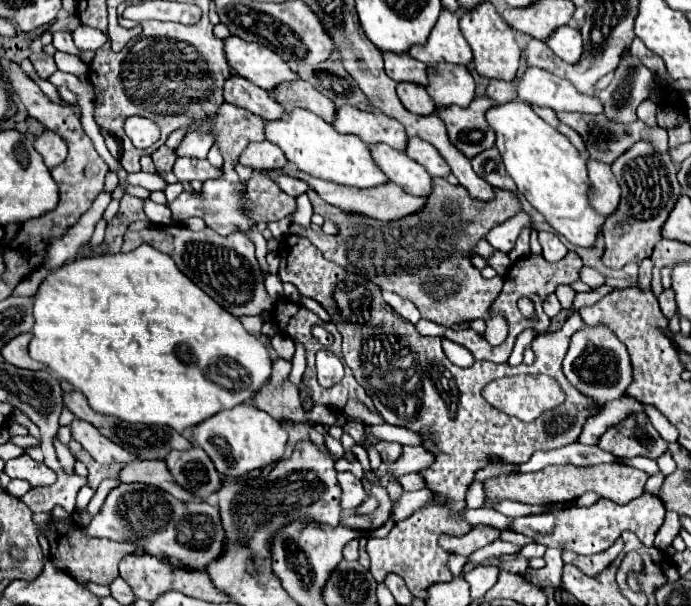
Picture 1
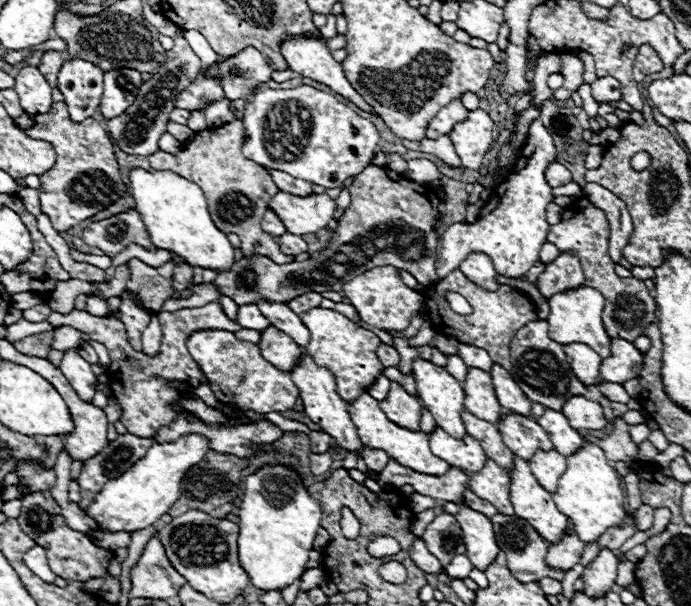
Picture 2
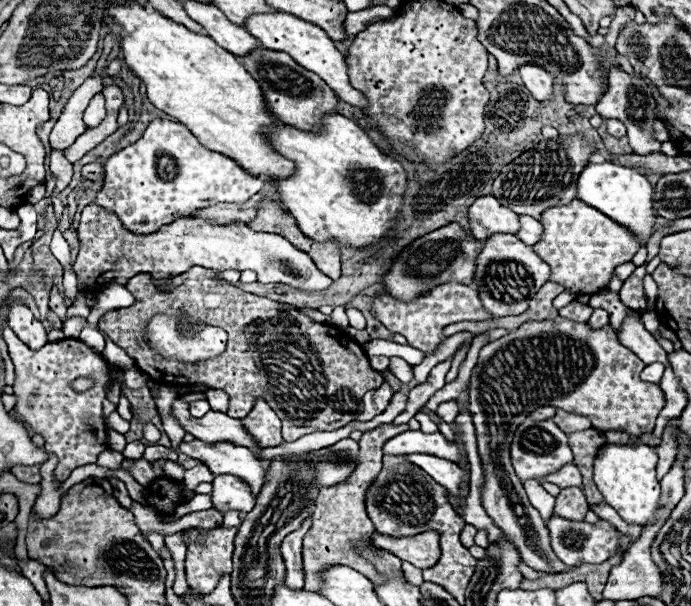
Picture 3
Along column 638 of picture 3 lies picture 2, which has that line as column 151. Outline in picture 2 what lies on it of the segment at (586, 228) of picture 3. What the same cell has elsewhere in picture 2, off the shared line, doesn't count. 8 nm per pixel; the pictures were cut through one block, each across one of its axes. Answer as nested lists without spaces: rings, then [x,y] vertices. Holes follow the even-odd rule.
[[[128,210],[128,212],[116,214],[112,218],[100,220],[100,222],[92,222],[84,230],[82,238],[86,244],[104,250],[110,258],[114,258],[116,252],[122,252],[128,246],[128,242],[156,250],[156,246],[148,238],[142,218],[136,210]]]

